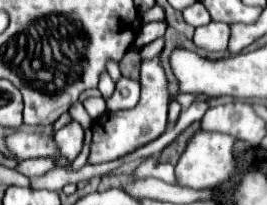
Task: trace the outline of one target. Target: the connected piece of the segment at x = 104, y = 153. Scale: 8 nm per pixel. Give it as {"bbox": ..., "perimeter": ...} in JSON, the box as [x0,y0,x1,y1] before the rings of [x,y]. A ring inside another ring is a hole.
{"bbox":[89,57,169,163],"perimeter":[[[161,57],[145,59],[141,63],[141,101],[137,107],[129,111],[115,111],[107,113],[103,119],[93,123],[93,141],[91,141],[91,155],[89,163],[107,163],[119,159],[137,147],[157,139],[167,127],[167,107],[169,107],[169,89],[167,89],[167,73],[161,65]]]}

